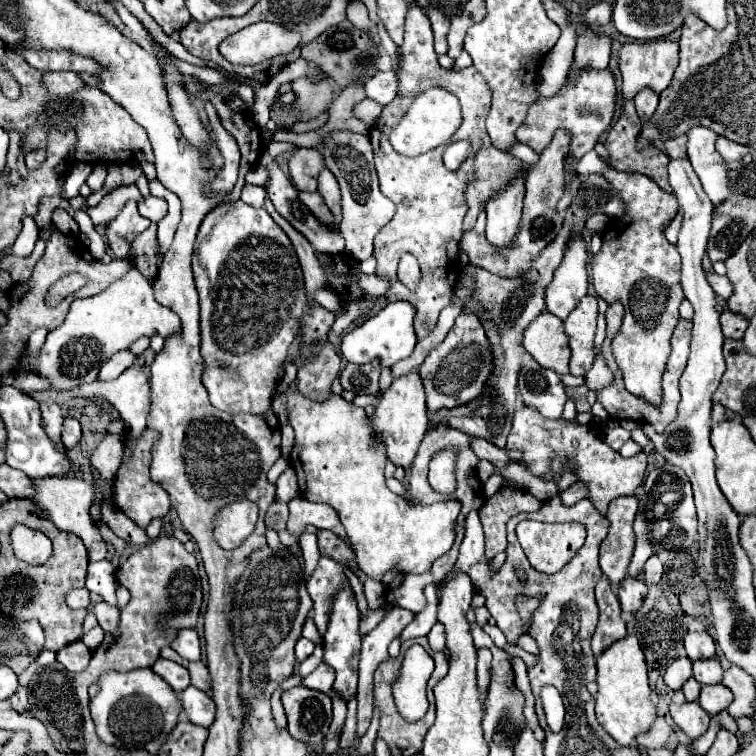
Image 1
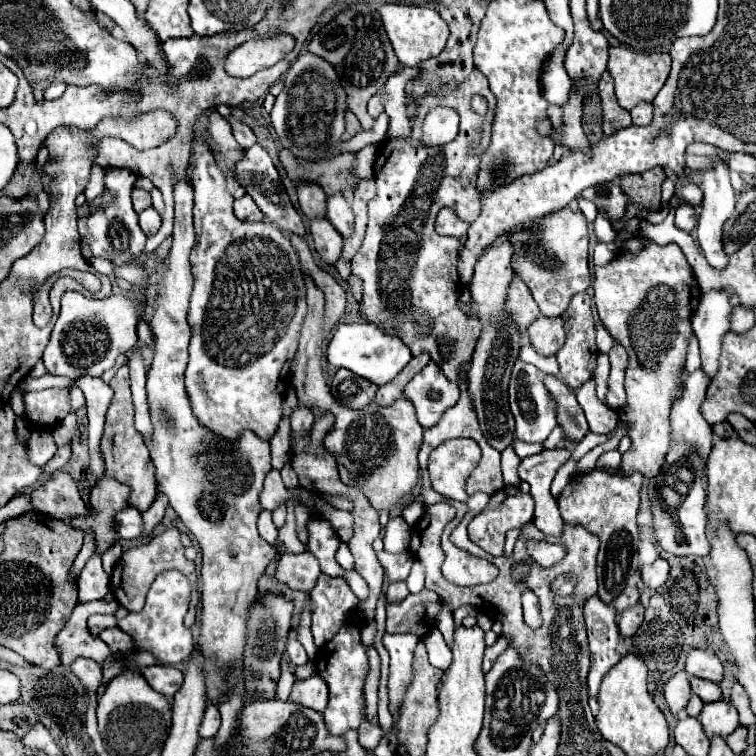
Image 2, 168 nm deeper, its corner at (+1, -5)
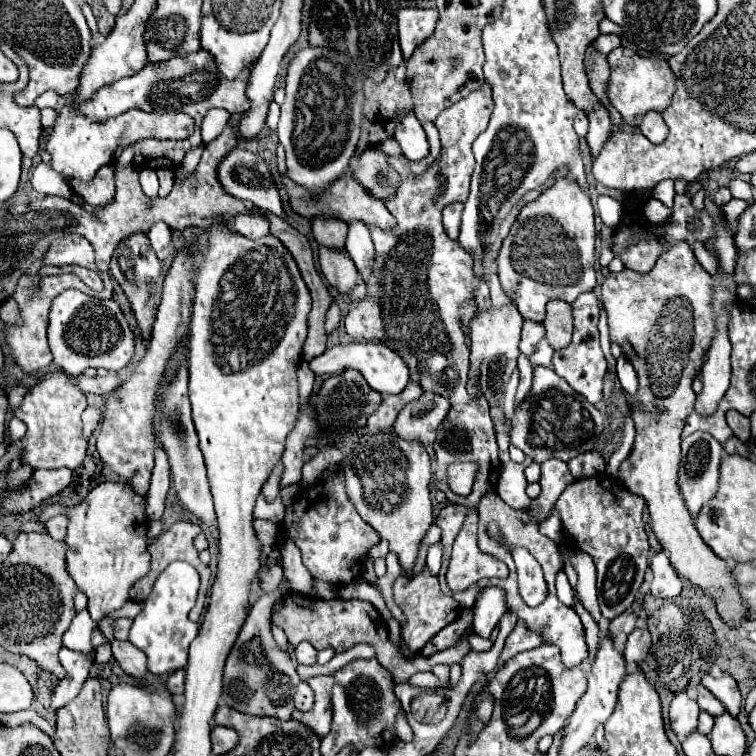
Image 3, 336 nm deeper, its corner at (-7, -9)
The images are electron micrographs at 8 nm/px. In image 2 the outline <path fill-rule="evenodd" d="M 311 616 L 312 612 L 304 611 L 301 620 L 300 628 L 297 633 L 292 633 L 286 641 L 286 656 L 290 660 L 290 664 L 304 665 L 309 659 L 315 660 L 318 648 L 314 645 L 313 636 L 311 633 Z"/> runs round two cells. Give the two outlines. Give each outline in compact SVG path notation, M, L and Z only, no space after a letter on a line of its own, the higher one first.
M310 611L303 612L300 620L300 628L299 631L295 633L295 636L297 638L297 641L299 641L301 645L303 645L307 653L308 660L309 659L315 660L318 648L316 648L316 646L314 645L313 636L310 629L311 616L312 612Z
M292 633L290 634L290 636L288 636L285 648L286 648L285 655L288 656L290 664L294 664L296 667L298 665L301 666L304 665L304 663L308 663L307 653L303 645L301 645L301 643L297 641L295 633Z

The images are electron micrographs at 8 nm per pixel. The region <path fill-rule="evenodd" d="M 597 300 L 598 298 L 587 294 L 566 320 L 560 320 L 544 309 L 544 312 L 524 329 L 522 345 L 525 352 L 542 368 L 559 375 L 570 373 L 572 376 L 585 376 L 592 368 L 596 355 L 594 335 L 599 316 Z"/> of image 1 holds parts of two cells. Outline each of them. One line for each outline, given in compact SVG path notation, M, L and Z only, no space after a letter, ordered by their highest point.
M587 294L570 316L563 320L564 333L568 337L571 351L569 373L572 376L585 376L595 361L594 335L599 316L597 300Z
M544 309L530 325L524 329L522 345L542 368L559 375L569 374L569 341L564 333L564 323L557 316Z

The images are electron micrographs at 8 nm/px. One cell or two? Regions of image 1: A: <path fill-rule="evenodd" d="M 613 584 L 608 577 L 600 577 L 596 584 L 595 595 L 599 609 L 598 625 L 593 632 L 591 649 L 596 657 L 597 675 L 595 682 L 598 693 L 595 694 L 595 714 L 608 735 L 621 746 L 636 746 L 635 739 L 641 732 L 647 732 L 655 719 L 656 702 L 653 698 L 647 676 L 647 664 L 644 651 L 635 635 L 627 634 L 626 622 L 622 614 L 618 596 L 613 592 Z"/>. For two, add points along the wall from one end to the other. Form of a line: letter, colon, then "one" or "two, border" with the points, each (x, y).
A: two, border (627, 634), (611, 643), (597, 657)

